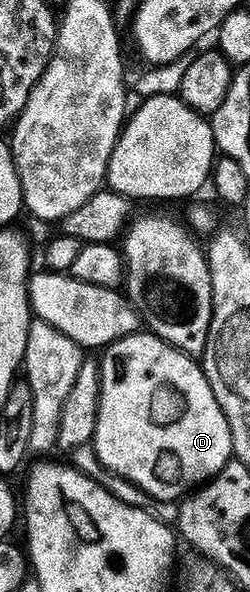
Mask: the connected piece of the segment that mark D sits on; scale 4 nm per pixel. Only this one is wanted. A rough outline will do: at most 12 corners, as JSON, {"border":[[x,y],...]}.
{"border":[[144,332],[106,352],[92,449],[174,504],[233,461],[199,361]]}

